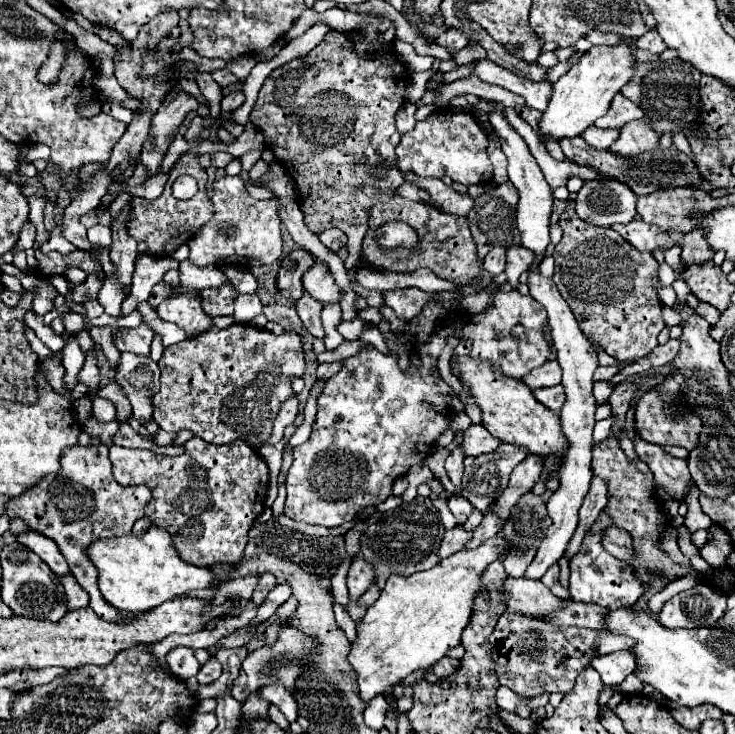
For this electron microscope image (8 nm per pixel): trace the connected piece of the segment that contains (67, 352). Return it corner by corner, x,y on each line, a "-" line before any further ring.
70,335
70,341
62,349
62,355
64,355
64,369
66,369
64,387
72,391
76,387
76,383
78,383
78,373
80,373
80,369
84,365
84,353
80,351
74,335

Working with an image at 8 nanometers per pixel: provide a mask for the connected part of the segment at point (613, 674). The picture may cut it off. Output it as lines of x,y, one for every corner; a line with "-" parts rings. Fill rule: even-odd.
616,651
592,659
590,665
598,671
604,685
620,685
636,669
636,655
632,651

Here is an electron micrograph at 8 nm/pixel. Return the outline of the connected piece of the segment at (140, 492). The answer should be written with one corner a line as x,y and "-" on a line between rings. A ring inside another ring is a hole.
76,445
76,449
66,449
64,457
60,457
60,473
52,473
44,477
44,481
40,481
36,489
28,489
24,497
12,497
6,505
6,513
8,517
20,515
20,519
30,529
50,537
58,545
64,559
68,561
70,573
76,577
82,589
90,595
90,607
106,621
118,623
128,619
104,601
98,589
98,571
92,565
92,561
86,557
86,547
104,537
118,537
122,533
130,533
132,525
140,517
144,517
144,509
150,497
152,495
144,485
122,487
114,481
106,445
96,445
96,447
-
72,465
76,467
74,473
72,473
-
52,519
60,527
52,527

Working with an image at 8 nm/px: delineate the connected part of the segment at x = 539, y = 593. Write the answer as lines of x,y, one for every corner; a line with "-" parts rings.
526,577
520,579
506,579
506,593
508,593
508,611
530,615
530,617
544,617
556,613
562,599
556,599
542,581
532,581

